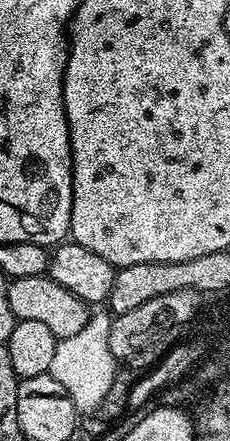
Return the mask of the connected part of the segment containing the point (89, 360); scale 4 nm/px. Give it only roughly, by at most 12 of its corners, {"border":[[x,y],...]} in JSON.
{"border":[[96,309],[56,340],[50,373],[77,412],[95,412],[114,384],[113,316]]}

